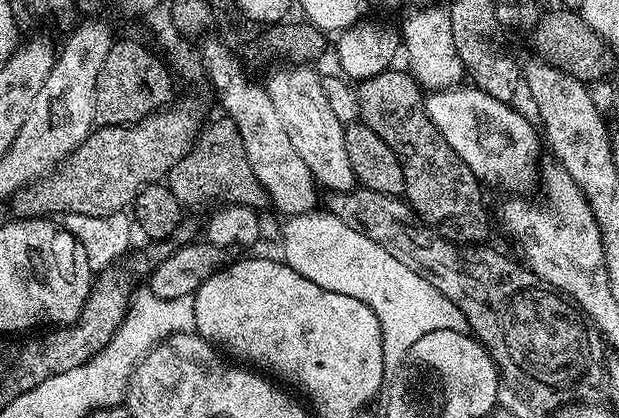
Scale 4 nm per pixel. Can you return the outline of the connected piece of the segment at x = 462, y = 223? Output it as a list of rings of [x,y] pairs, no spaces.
[[[396,70],[383,71],[372,79],[355,84],[360,119],[374,129],[390,149],[394,149],[402,165],[403,198],[417,216],[457,245],[483,244],[488,235],[488,211],[484,208],[484,195],[480,192],[481,180],[436,132],[436,126],[424,112],[416,80],[407,70]]]

